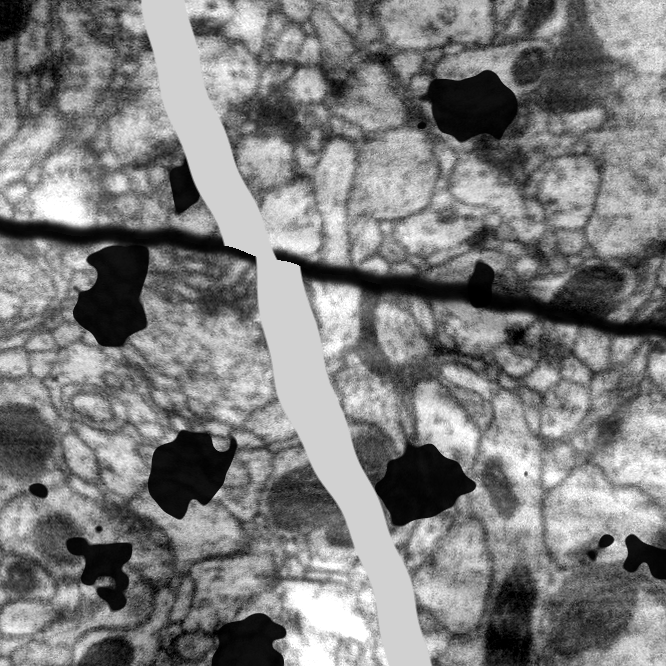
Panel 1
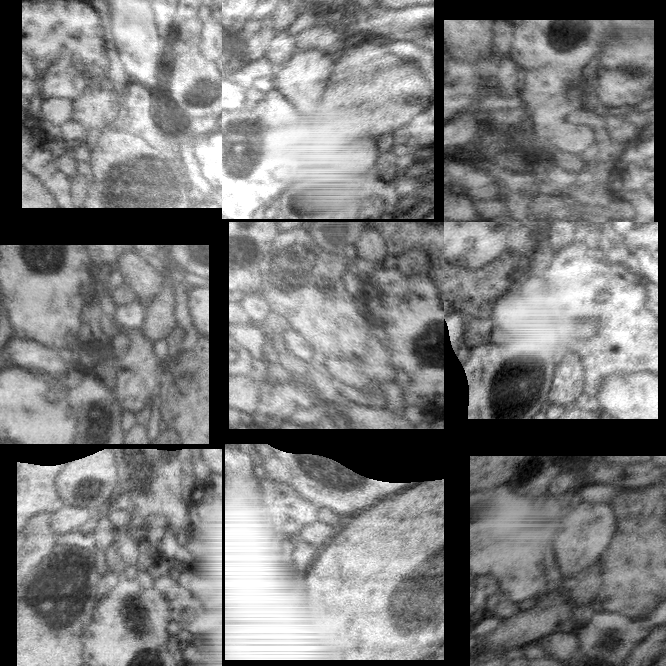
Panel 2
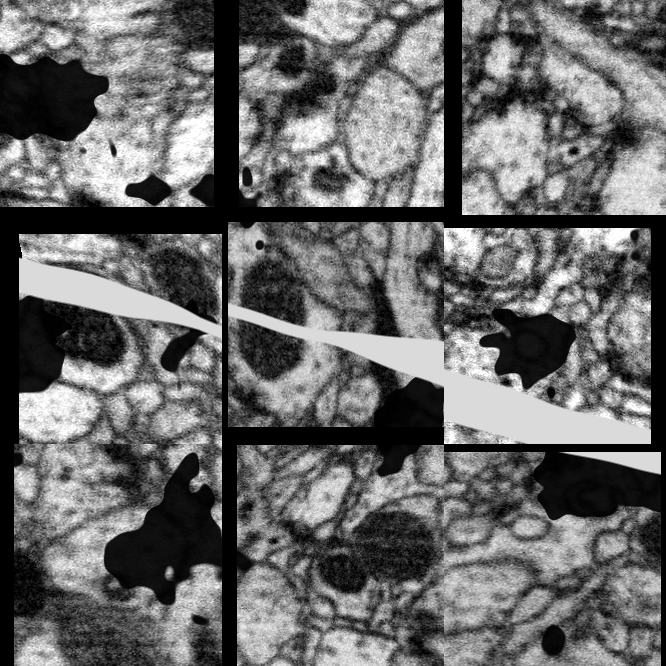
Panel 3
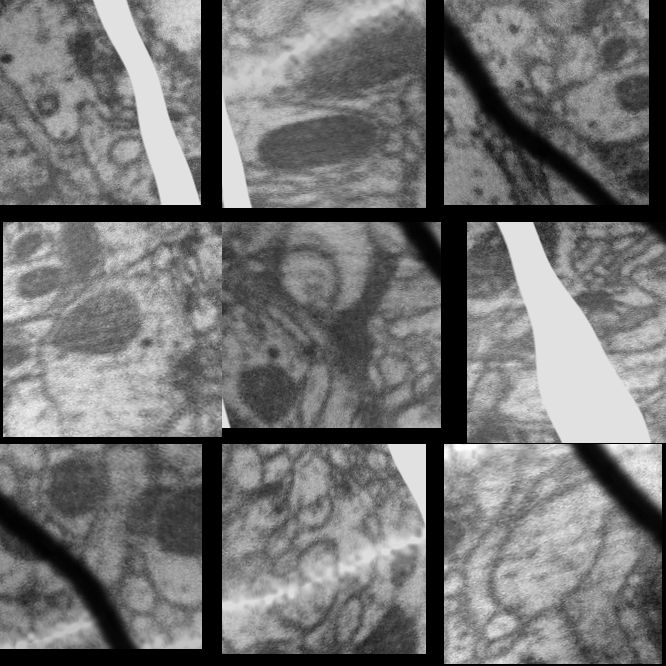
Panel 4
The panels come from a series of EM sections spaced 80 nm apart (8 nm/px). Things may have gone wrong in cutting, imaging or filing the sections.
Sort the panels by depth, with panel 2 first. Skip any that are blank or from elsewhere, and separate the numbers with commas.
2, 1, 3, 4

